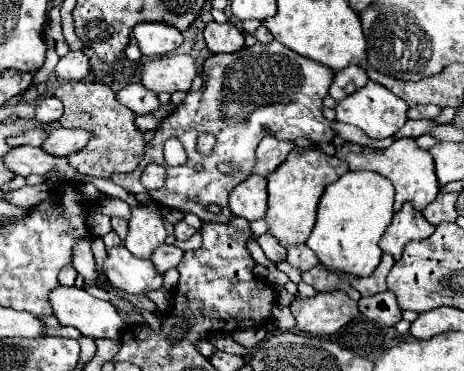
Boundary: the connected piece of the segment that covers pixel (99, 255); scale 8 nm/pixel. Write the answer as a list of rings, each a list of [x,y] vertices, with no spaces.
[[[94,237],[92,240],[91,249],[94,254],[94,258],[97,264],[98,272],[102,276],[105,276],[103,272],[104,261],[107,257],[106,247],[101,237]]]

